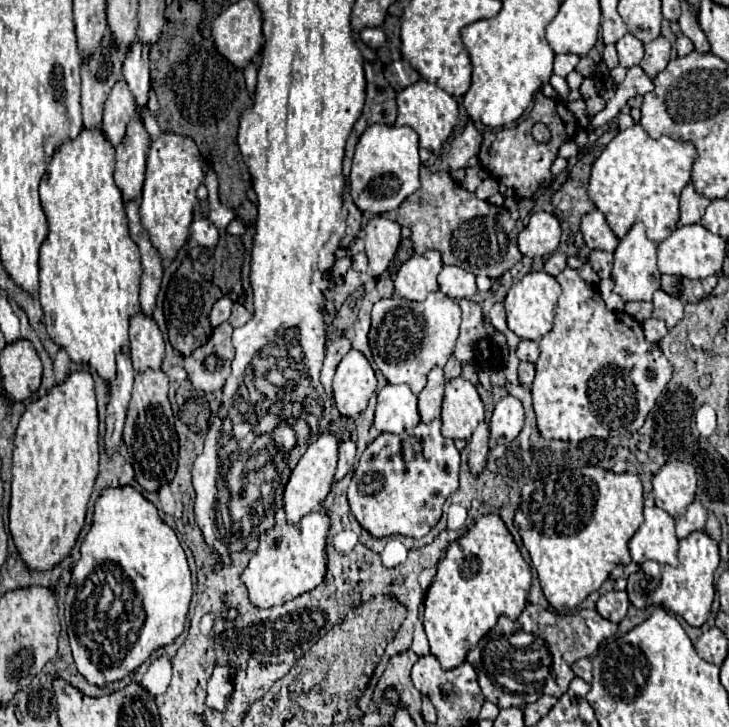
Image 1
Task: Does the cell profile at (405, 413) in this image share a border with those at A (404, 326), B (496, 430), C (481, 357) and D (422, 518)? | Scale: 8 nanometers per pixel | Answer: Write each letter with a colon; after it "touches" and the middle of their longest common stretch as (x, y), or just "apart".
A: touches (406, 385)
B: apart
C: apart
D: touches (392, 433)

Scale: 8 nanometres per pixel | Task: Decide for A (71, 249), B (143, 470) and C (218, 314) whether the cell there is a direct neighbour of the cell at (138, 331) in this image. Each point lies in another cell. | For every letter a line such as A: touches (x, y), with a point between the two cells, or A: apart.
A: touches (127, 329)
B: touches (148, 367)
C: apart

